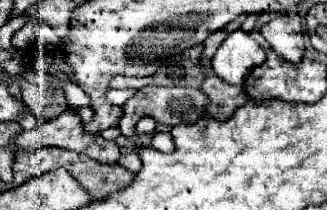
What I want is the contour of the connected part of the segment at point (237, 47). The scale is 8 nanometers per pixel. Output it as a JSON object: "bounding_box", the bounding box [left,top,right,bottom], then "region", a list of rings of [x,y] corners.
{"bounding_box":[211,31,265,85],"region":[[[233,31],[211,59],[213,73],[227,85],[243,85],[253,67],[263,65],[265,49],[245,31]]]}

